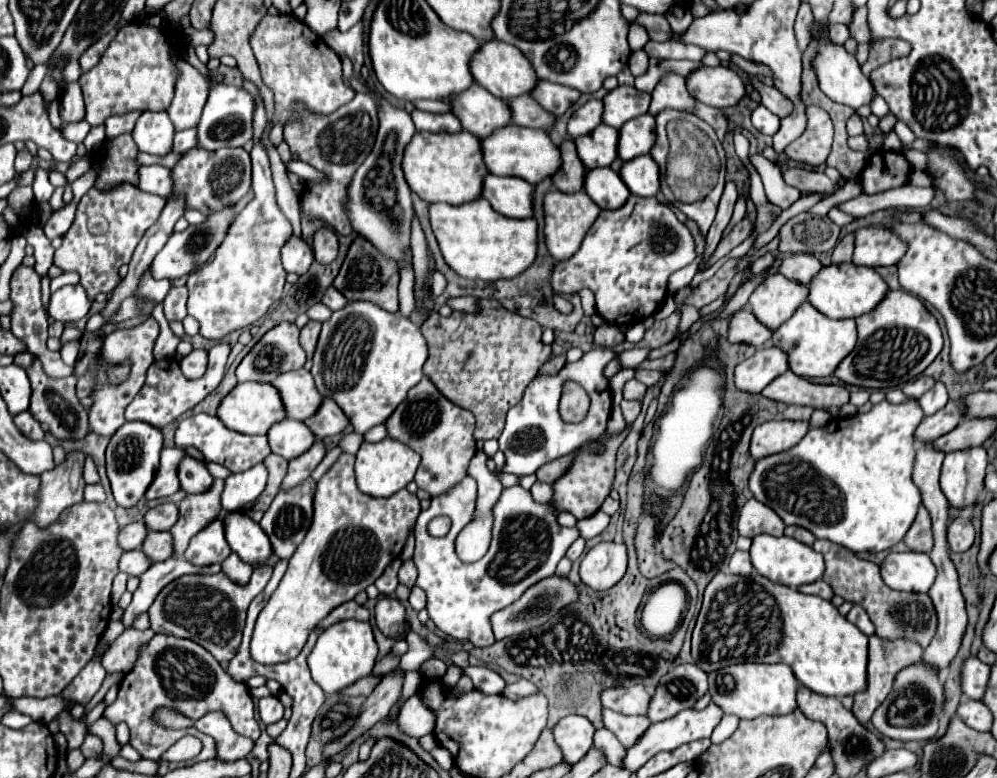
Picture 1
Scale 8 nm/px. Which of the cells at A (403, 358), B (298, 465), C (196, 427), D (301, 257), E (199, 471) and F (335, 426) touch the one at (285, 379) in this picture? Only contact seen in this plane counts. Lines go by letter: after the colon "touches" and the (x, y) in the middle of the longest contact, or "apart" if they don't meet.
A: touches (315, 384)
B: apart
C: apart
D: apart
E: apart
F: touches (314, 411)

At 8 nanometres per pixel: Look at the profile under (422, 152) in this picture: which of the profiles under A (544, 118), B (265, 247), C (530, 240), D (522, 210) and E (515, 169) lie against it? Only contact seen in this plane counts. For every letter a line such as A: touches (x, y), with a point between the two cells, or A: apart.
A: apart
B: apart
C: touches (455, 204)
D: touches (482, 183)
E: touches (481, 152)

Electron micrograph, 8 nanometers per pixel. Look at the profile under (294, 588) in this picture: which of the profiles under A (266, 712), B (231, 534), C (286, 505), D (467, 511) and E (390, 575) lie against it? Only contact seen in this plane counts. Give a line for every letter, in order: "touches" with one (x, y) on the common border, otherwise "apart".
A: apart
B: apart
C: touches (310, 521)
D: touches (415, 520)
E: touches (385, 568)

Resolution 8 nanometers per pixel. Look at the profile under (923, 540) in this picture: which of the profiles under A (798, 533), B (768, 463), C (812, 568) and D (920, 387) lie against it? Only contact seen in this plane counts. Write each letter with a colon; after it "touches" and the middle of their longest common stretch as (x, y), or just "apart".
A: apart
B: touches (911, 524)
C: apart
D: apart

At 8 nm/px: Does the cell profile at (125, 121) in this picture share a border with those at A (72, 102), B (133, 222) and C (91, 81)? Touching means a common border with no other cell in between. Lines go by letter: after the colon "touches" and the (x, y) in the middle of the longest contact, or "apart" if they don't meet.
A: apart
B: apart
C: touches (123, 113)

